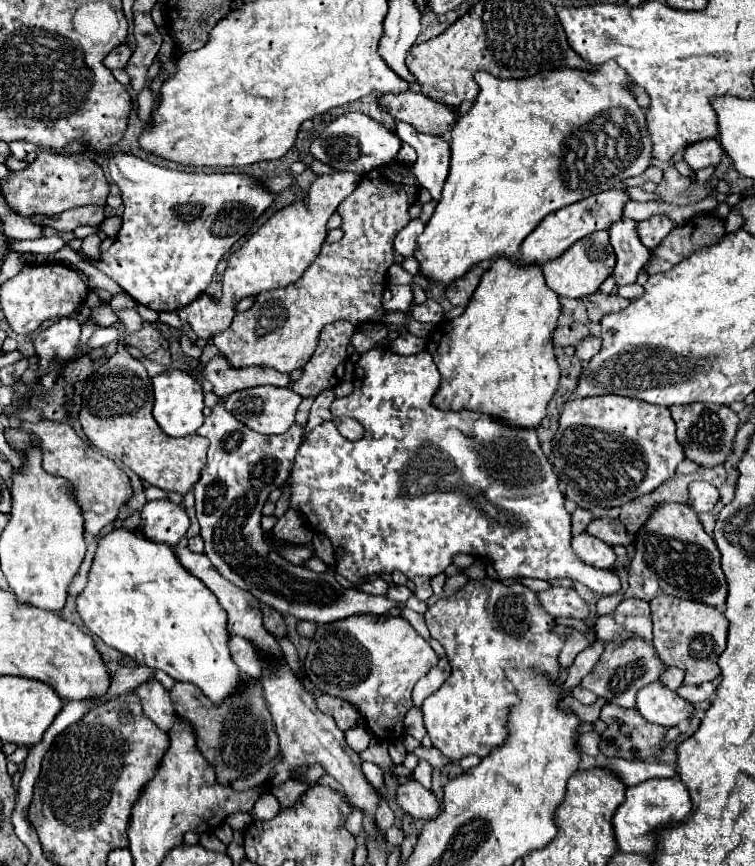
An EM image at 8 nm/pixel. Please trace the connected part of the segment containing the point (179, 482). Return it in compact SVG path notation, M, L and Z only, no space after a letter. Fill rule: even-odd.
M126 347L118 351L102 365L84 387L84 401L80 411L80 423L84 435L94 447L106 455L114 455L126 467L130 467L146 483L160 487L164 491L176 491L186 495L200 477L202 467L206 465L208 439L200 435L188 435L182 439L166 435L152 417L154 393L150 377L144 365L134 359Z

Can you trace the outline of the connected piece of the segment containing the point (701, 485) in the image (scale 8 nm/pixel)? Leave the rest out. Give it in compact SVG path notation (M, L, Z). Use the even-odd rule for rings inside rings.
M694 481L690 487L688 487L688 501L692 505L692 509L696 513L704 513L704 511L712 511L714 505L718 503L720 495L718 495L718 489L712 485L712 483L706 483L706 481Z

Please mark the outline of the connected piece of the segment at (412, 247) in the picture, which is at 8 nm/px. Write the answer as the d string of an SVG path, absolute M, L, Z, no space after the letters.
M412 219L394 239L394 249L402 255L402 257L412 257L414 251L418 249L418 235L422 233L424 223L420 219Z

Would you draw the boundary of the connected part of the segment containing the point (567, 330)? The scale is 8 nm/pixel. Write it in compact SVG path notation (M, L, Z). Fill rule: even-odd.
M574 321L574 323L570 323L566 327L558 327L554 331L554 345L558 349L562 349L566 345L576 345L580 339L584 339L588 335L590 335L590 329L586 325L582 325L582 323Z

